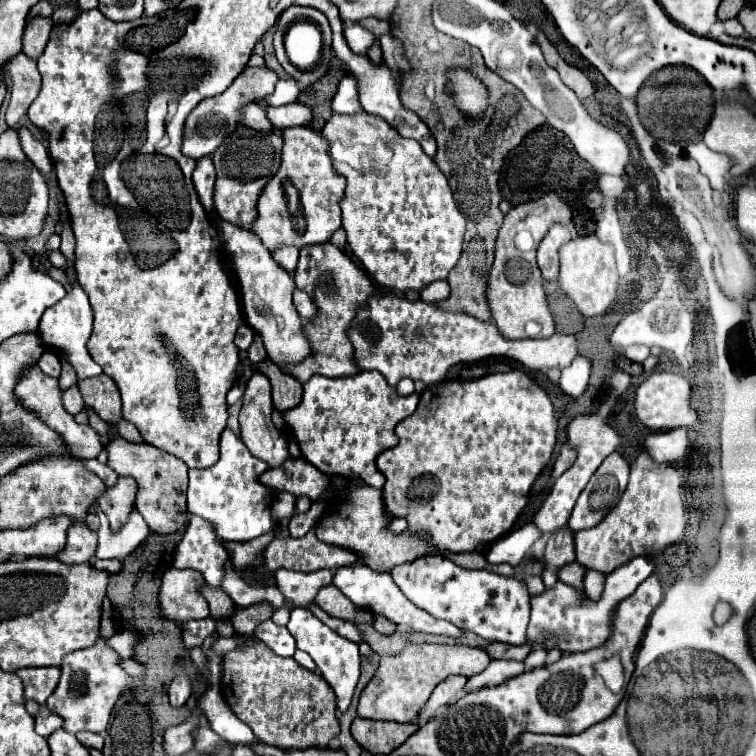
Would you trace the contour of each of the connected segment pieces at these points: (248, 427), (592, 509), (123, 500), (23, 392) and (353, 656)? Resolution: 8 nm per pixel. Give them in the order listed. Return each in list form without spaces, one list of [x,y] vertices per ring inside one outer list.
[[[253,374],[249,378],[245,394],[243,394],[243,408],[241,408],[241,416],[239,416],[241,440],[247,444],[251,454],[255,454],[257,458],[263,458],[273,468],[273,466],[283,464],[289,458],[289,452],[287,452],[287,442],[285,442],[283,434],[273,426],[271,412],[273,412],[273,402],[271,402],[269,378],[265,378],[263,374]]]
[[[617,452],[607,456],[579,496],[575,510],[569,518],[569,528],[577,532],[593,528],[597,522],[601,522],[619,502],[621,494],[627,488],[627,480],[629,464],[625,462],[625,458]]]
[[[119,476],[115,486],[105,488],[105,492],[95,500],[95,504],[107,514],[111,530],[117,532],[133,512],[133,502],[137,494],[137,482],[133,478]]]
[[[37,364],[31,366],[31,368],[27,368],[27,370],[23,372],[23,376],[19,378],[19,382],[15,384],[13,394],[15,394],[15,398],[21,402],[23,408],[27,408],[29,412],[37,414],[49,428],[53,428],[53,430],[61,436],[63,444],[67,446],[67,450],[69,450],[71,454],[75,454],[77,458],[83,458],[83,460],[89,460],[89,458],[97,458],[97,456],[99,456],[99,452],[103,450],[101,436],[99,436],[91,426],[77,424],[75,418],[73,418],[69,412],[65,412],[65,408],[63,408],[63,404],[61,404],[61,394],[63,394],[63,392],[59,390],[57,380],[51,378],[51,376],[47,376],[47,374],[43,374]]]
[[[293,608],[291,612],[291,620],[287,624],[287,630],[291,632],[291,636],[297,642],[297,650],[307,652],[313,662],[317,664],[321,676],[329,682],[329,686],[333,688],[335,696],[337,696],[337,708],[343,712],[347,710],[347,706],[351,704],[351,696],[353,690],[357,686],[359,680],[359,666],[361,666],[361,658],[359,658],[359,646],[353,644],[351,640],[339,636],[337,632],[333,632],[327,624],[323,624],[317,616],[313,616],[307,608]]]

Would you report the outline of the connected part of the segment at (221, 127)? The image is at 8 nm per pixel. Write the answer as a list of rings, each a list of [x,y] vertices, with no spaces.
[[[265,66],[263,68],[247,68],[243,74],[239,74],[239,78],[235,78],[235,82],[223,94],[199,102],[199,106],[185,120],[181,152],[193,160],[211,156],[219,148],[223,138],[239,126],[241,106],[245,106],[247,102],[255,102],[255,98],[263,100],[267,94],[271,94],[271,90],[275,88],[275,82],[277,82],[277,74],[273,70],[269,70]]]

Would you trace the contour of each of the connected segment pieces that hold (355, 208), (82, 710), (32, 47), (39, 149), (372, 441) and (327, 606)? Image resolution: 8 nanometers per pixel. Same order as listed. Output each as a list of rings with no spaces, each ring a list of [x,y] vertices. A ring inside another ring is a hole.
[[[367,112],[351,116],[333,114],[321,134],[329,142],[333,166],[347,178],[345,196],[339,202],[343,210],[343,228],[355,258],[365,266],[369,276],[379,286],[397,292],[423,290],[435,280],[445,280],[461,256],[465,216],[459,212],[449,182],[435,166],[433,158],[423,152],[417,140],[403,138],[381,116]]]
[[[99,638],[91,648],[75,650],[67,654],[61,664],[61,680],[55,692],[49,696],[47,706],[55,710],[65,720],[65,730],[77,734],[81,730],[103,732],[109,724],[115,702],[131,686],[133,678],[119,666],[121,656],[107,644],[107,638]]]
[[[31,18],[25,26],[25,36],[23,36],[23,52],[29,58],[39,58],[39,54],[45,50],[47,40],[49,40],[49,32],[53,28],[53,20],[51,18]]]
[[[25,128],[19,130],[19,136],[21,136],[21,146],[23,146],[23,152],[27,154],[27,158],[37,166],[37,170],[45,178],[49,178],[51,172],[53,172],[53,164],[51,164],[51,156],[49,156],[47,148],[39,140],[35,140],[31,136],[31,132],[25,130]]]
[[[375,370],[343,378],[313,376],[303,384],[301,404],[283,412],[283,418],[299,440],[303,458],[311,460],[311,464],[323,474],[363,480],[363,484],[381,488],[385,476],[375,466],[375,458],[399,442],[395,426],[399,420],[415,412],[415,400],[415,392],[407,398],[399,396]]]
[[[325,586],[319,590],[319,594],[315,596],[315,604],[325,610],[329,616],[333,618],[341,618],[341,620],[349,620],[355,624],[373,624],[373,614],[369,610],[357,608],[337,586]]]

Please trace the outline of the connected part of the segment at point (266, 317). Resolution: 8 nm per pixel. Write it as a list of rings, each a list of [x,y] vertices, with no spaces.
[[[219,220],[217,228],[223,248],[233,256],[233,264],[241,284],[241,304],[245,320],[261,336],[269,360],[277,366],[295,366],[303,362],[307,356],[313,354],[313,350],[307,336],[303,334],[303,322],[293,304],[293,276],[271,258],[255,232],[233,226],[225,220]]]

